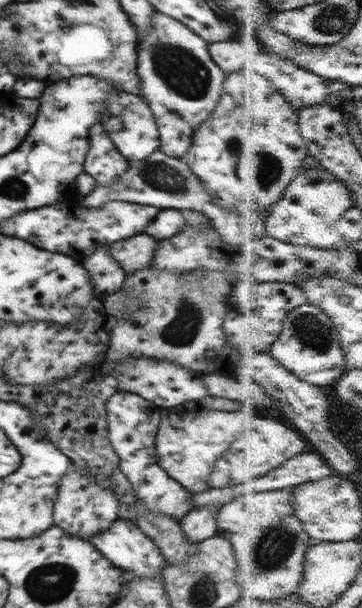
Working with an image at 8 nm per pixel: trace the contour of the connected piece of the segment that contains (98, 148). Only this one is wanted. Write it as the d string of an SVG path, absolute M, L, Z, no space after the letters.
M98 123L90 130L86 141L89 149L84 162L85 174L94 176L100 184L112 184L112 181L120 180L120 176L129 170L130 162L118 152L105 133L102 123Z

